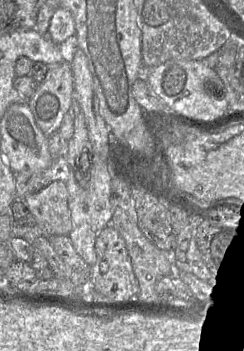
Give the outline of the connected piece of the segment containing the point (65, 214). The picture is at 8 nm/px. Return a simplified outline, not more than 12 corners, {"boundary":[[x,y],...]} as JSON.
{"boundary":[[66,183],[23,201],[48,236],[72,230]]}

